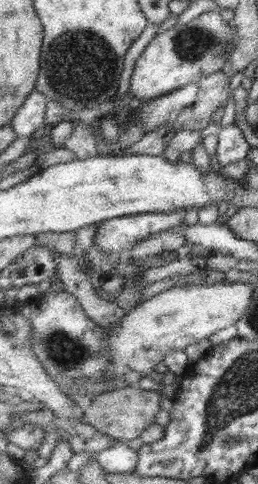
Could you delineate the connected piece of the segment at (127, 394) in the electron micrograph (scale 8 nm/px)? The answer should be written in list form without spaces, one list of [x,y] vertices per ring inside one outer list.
[[[130,386],[117,391],[95,394],[84,412],[84,422],[117,441],[128,441],[142,436],[142,432],[156,422],[156,414],[160,410],[162,403],[158,391]]]

